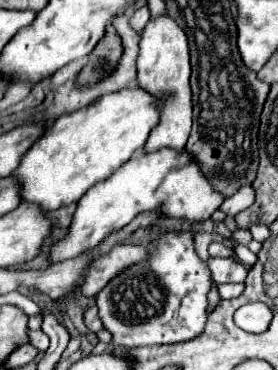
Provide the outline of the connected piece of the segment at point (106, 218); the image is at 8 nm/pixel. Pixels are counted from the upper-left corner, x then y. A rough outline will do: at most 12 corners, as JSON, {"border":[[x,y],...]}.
{"border":[[188,152],[136,154],[92,186],[50,264],[152,208],[206,220],[222,204]]}

